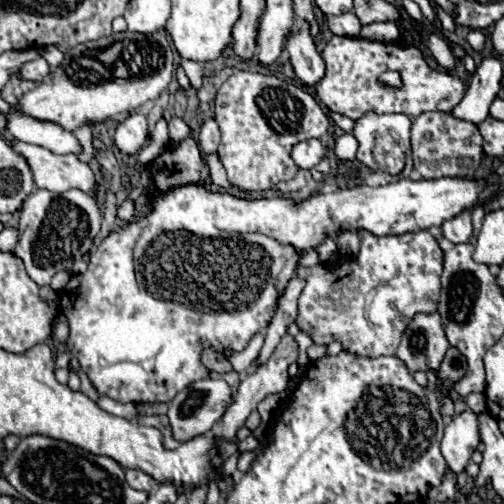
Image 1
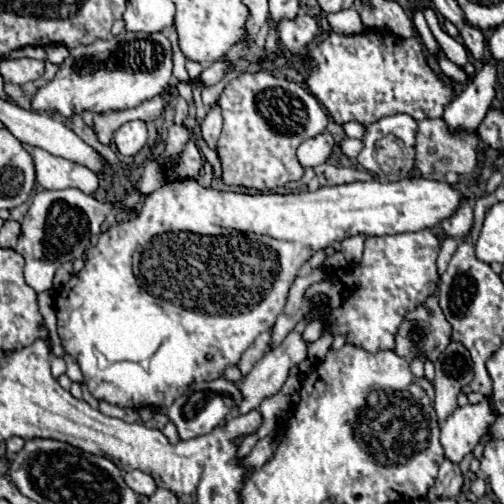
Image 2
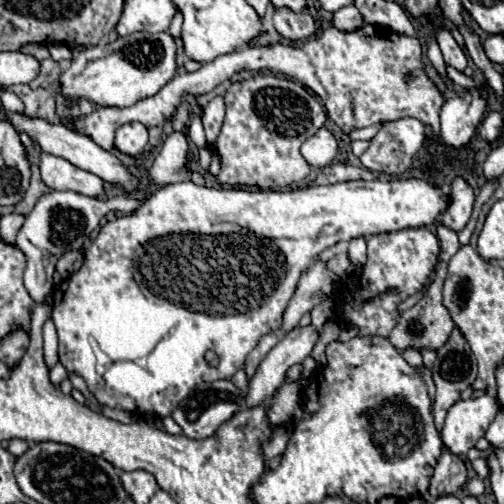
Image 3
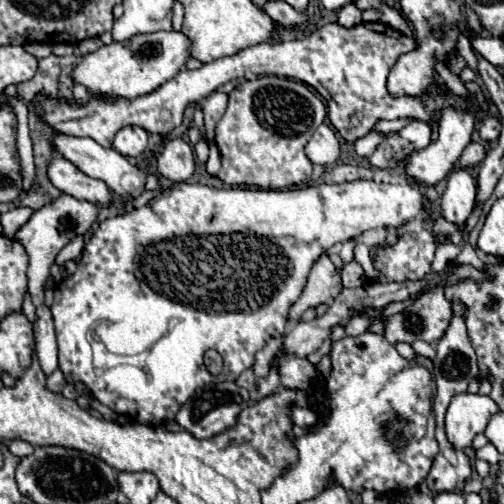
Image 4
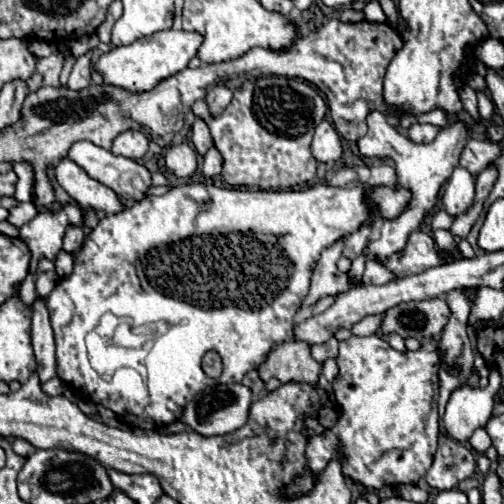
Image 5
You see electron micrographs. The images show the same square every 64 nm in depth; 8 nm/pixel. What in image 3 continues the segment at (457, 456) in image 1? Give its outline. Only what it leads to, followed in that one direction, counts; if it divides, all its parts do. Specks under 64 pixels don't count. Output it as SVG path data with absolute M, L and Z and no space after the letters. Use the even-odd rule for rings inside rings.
M488 394L454 402L442 428L444 446L448 446L456 456L464 456L470 448L474 448L476 440L484 436L498 410L498 400Z

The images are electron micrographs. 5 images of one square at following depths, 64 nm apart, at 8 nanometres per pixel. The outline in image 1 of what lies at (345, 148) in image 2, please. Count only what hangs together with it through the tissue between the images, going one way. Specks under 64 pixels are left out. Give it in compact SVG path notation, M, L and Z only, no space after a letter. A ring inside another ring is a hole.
M342 134L336 140L334 152L340 160L354 160L356 158L356 150L358 150L358 140L352 134Z

